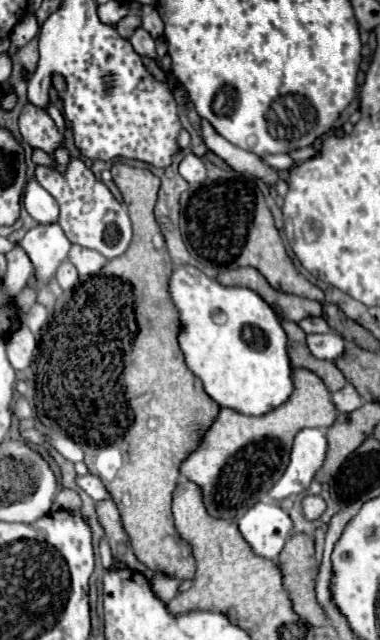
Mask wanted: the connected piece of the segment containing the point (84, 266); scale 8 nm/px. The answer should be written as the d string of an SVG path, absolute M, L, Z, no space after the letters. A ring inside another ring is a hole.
M71 245L67 259L77 267L79 275L95 275L107 263L107 259L101 253L93 251L93 249L77 247L77 245Z

